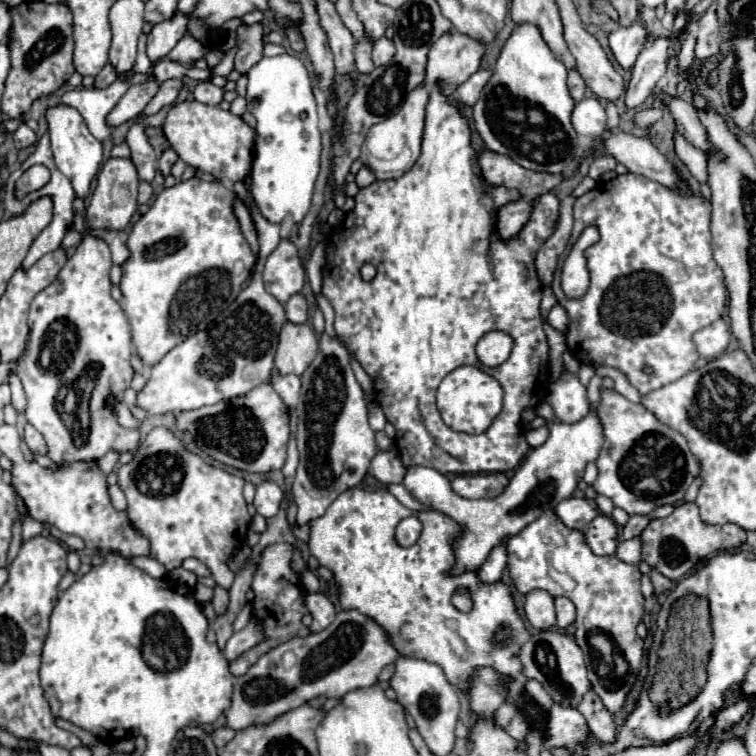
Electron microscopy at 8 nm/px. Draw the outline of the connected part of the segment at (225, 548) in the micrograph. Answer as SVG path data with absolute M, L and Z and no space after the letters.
M154 428L132 462L120 466L118 486L126 494L126 512L132 526L150 542L150 558L164 564L166 570L180 568L186 558L198 558L210 568L216 584L226 590L232 586L234 574L226 558L244 544L250 524L240 476L208 466L188 452L170 430Z

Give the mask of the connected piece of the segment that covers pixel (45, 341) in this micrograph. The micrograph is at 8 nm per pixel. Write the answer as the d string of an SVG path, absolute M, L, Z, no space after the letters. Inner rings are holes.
M84 234L82 244L76 248L76 254L64 264L58 278L44 288L30 306L30 336L24 354L18 360L18 376L22 380L28 408L26 408L26 420L44 436L48 444L48 456L54 462L90 462L102 458L106 452L134 452L140 444L140 432L138 428L122 428L116 420L114 406L122 402L122 396L126 388L130 388L132 382L132 340L130 340L130 324L126 320L124 310L120 304L110 296L110 248L100 238ZM80 380L94 382L92 392L86 398L86 392L74 392L82 400L88 400L86 404L76 404L72 412L64 410L64 396L70 392L60 392L66 386L78 386Z

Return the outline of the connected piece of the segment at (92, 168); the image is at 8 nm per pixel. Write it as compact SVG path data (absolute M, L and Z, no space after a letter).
M58 104L46 112L46 120L48 120L50 138L52 138L52 152L54 152L56 166L72 182L76 196L86 198L90 194L92 178L98 174L98 168L102 164L102 144L90 134L82 116L74 108Z

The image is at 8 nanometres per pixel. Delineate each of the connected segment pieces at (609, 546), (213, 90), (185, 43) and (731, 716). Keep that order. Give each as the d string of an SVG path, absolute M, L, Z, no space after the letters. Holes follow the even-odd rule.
M598 514L588 526L586 526L586 542L592 548L594 554L614 554L618 546L618 526L610 516Z
M200 82L196 88L194 88L194 98L198 102L206 102L206 104L220 104L222 102L222 96L224 96L224 90L222 88L216 88L212 82Z
M190 32L172 48L172 52L168 54L170 60L184 60L184 64L192 62L192 60L198 60L202 58L204 54L200 54L198 48L206 48L206 44L194 40L194 36L190 36ZM196 48L196 50L194 50Z
M746 698L746 700L738 702L738 704L732 704L730 708L724 708L722 712L718 712L718 718L716 718L710 734L716 736L716 734L720 734L722 730L728 730L734 722L738 722L738 720L748 712L748 708L750 708L750 700Z

